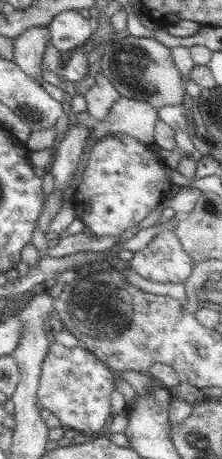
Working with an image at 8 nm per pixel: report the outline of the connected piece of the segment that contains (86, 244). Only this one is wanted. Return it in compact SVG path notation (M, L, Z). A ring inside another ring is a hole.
M82 231L81 233L61 238L55 247L48 248L47 255L59 258L81 251L106 251L116 242L119 242L119 235L97 237L91 236L87 231Z

